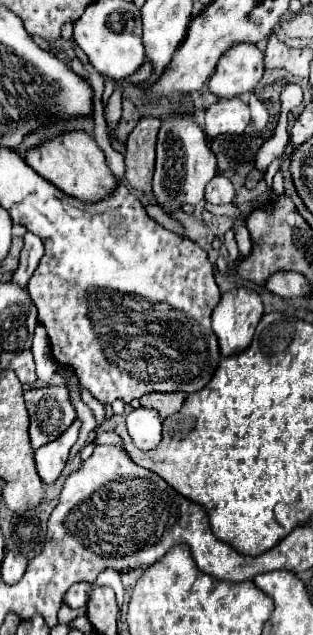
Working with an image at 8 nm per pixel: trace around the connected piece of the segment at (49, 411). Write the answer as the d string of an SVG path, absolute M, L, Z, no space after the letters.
M44 386L24 392L24 402L30 414L30 444L40 448L56 440L70 428L76 412L68 400L66 386Z

